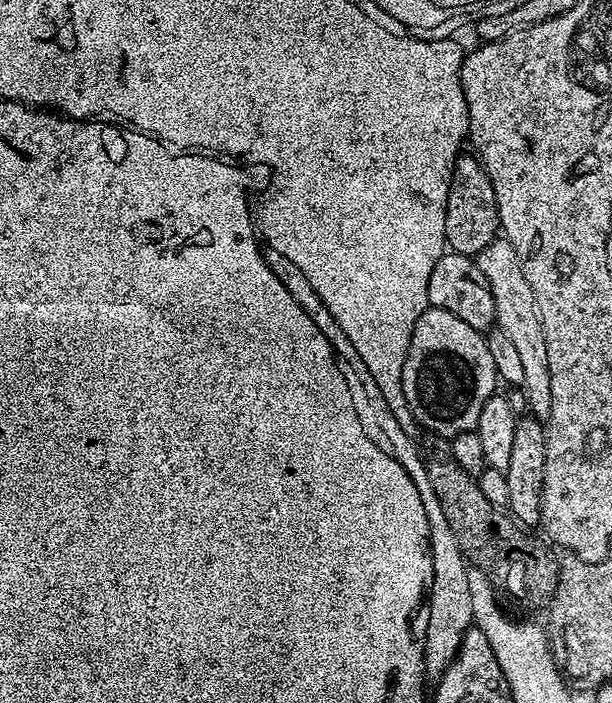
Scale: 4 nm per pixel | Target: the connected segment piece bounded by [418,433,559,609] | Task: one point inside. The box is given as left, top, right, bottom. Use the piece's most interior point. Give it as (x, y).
(489, 539)

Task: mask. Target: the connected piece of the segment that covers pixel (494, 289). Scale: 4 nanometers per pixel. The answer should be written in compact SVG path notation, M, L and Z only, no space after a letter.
M497 238L474 257L478 270L486 278L486 286L490 286L490 294L494 294L494 310L496 311L495 327L502 334L508 335L522 361L524 383L522 389L527 400L527 411L537 420L546 422L550 418L550 358L546 354L546 334L540 321L538 302L534 302L534 290L530 282L526 282L526 274L522 274L522 266L518 262L518 254L514 246L503 238Z

